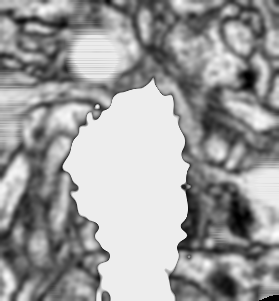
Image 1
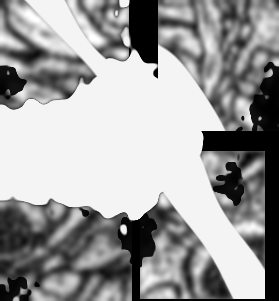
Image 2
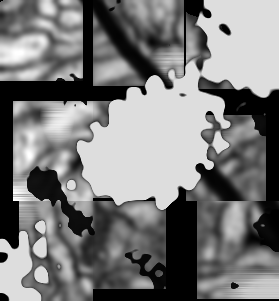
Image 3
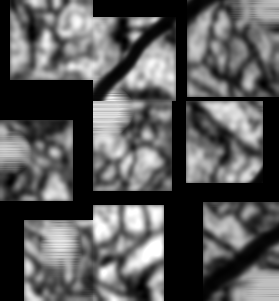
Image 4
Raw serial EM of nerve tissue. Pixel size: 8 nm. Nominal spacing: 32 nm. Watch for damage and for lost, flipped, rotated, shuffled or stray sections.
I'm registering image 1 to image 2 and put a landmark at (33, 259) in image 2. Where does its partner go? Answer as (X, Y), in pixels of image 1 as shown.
(198, 172)

